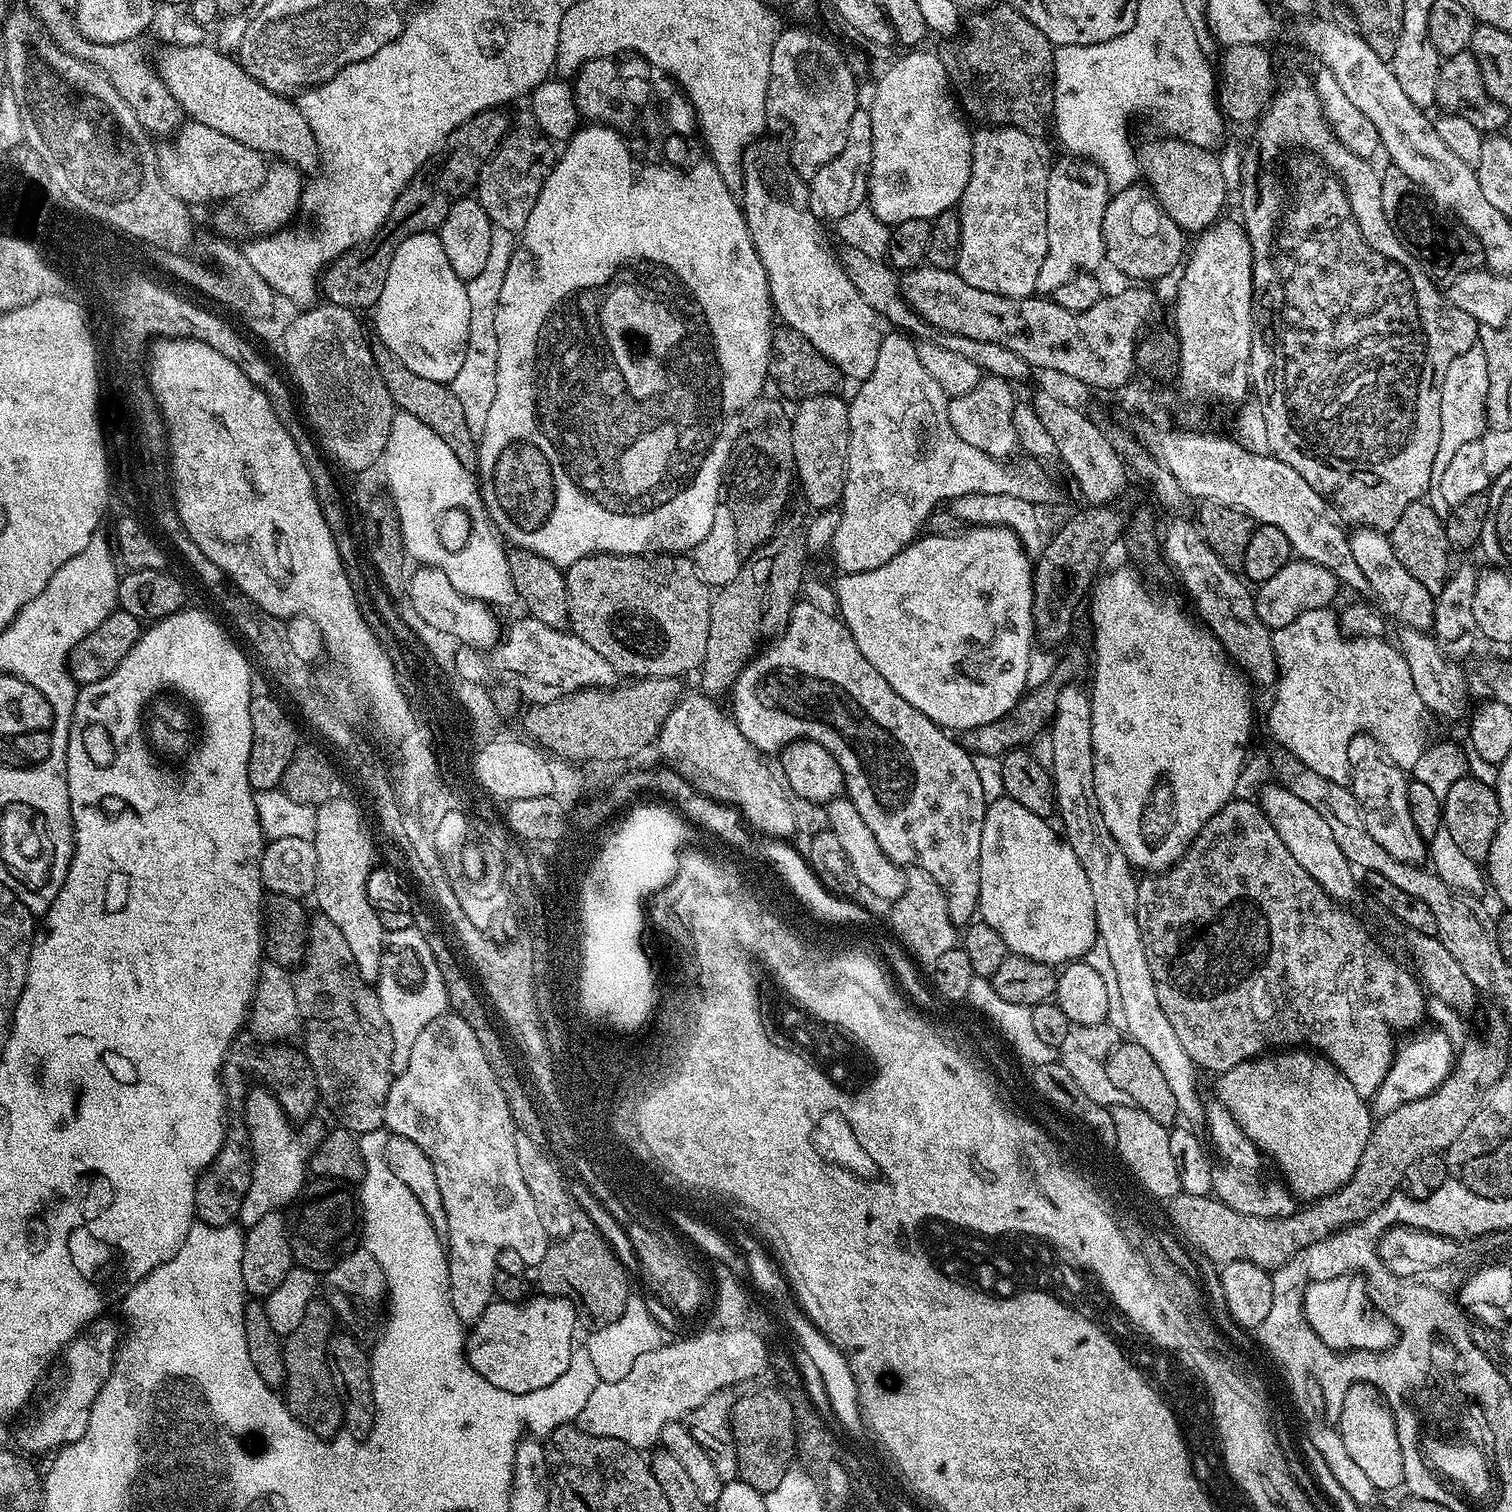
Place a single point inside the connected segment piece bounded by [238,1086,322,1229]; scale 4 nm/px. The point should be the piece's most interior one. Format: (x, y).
(280, 1157)

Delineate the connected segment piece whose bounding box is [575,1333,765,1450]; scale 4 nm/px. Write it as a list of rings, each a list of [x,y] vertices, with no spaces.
[[[748,1333],[723,1335],[722,1338],[706,1338],[702,1334],[696,1334],[678,1341],[677,1344],[664,1342],[652,1353],[642,1354],[621,1381],[598,1385],[594,1394],[587,1399],[582,1412],[576,1417],[575,1423],[586,1434],[621,1440],[632,1448],[651,1449],[651,1444],[655,1445],[659,1441],[662,1426],[675,1420],[683,1421],[719,1388],[736,1388],[741,1385],[744,1376],[751,1376],[753,1372],[760,1371],[764,1366],[764,1343],[765,1341],[758,1341]]]

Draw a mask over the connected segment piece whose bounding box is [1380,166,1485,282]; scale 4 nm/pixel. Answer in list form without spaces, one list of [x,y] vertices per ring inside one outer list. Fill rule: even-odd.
[[[1391,166],[1385,168],[1380,185],[1386,222],[1390,222],[1390,230],[1394,230],[1404,249],[1419,262],[1429,277],[1436,282],[1451,282],[1457,276],[1483,269],[1484,251],[1471,230],[1437,208],[1416,183],[1402,174],[1402,170]]]

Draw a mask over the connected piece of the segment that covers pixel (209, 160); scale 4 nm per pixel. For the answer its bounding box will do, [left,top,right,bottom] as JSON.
[156,123,265,206]

